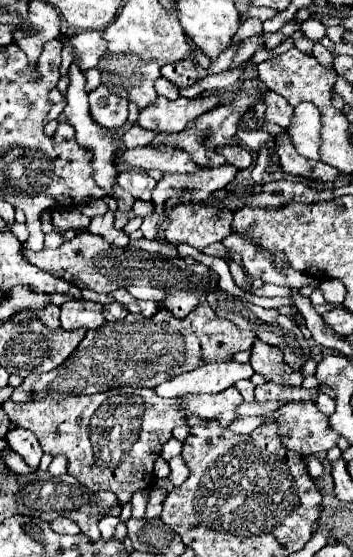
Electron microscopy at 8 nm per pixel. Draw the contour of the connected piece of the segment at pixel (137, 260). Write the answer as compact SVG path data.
M83 232L77 234L73 240L63 242L59 248L55 250L47 250L43 248L41 252L33 252L33 250L23 250L21 252L23 258L53 274L59 276L61 280L69 280L75 286L81 288L89 288L93 292L113 292L117 288L129 288L129 286L155 286L155 288L163 288L167 290L167 298L165 298L165 308L169 312L173 312L173 316L187 316L197 304L205 302L205 294L211 288L211 270L205 264L185 264L183 258L165 258L161 254L149 254L137 248L119 248L113 244L107 244L101 236L91 234L91 232Z

